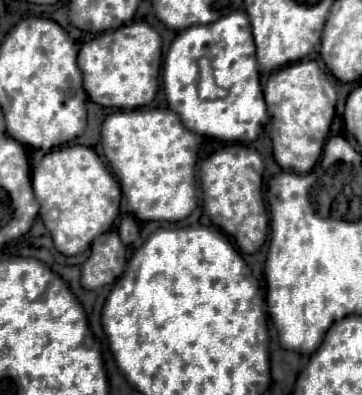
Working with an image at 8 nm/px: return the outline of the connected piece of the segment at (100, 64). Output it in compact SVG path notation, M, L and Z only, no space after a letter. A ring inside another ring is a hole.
M131 22L105 32L79 50L79 68L89 100L107 108L139 108L151 104L159 86L161 36L147 22Z

